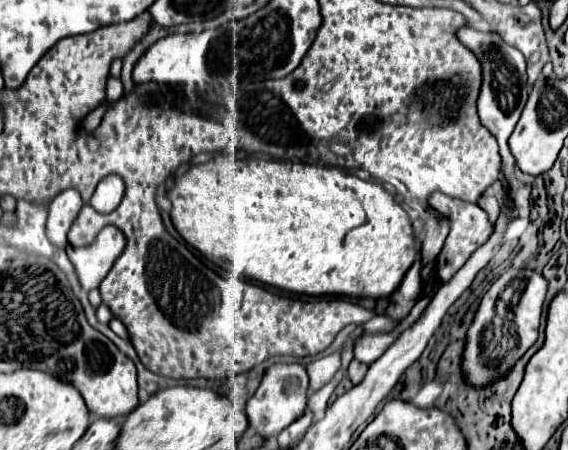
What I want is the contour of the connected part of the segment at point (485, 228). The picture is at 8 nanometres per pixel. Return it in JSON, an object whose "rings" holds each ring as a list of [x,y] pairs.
{"rings":[[[432,194],[430,200],[428,200],[428,204],[440,216],[450,218],[450,234],[448,234],[442,252],[440,252],[438,260],[436,260],[436,276],[438,276],[438,280],[446,282],[472,256],[472,250],[476,250],[478,246],[482,246],[488,240],[488,236],[492,232],[492,224],[488,222],[488,214],[478,204],[462,202],[462,200],[444,196],[444,194]]]}

